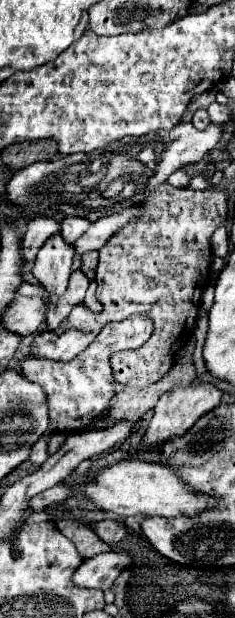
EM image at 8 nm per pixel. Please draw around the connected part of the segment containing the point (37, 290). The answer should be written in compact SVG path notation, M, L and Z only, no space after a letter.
M23 282L23 285L21 285L18 293L22 295L36 296L39 297L46 305L48 303L48 293L40 284L33 285L27 282Z

